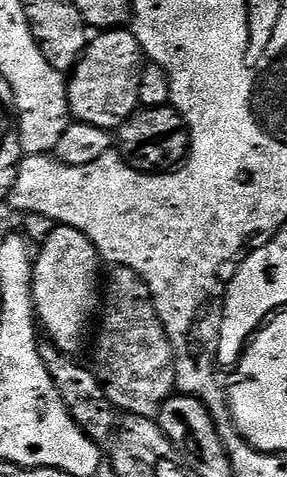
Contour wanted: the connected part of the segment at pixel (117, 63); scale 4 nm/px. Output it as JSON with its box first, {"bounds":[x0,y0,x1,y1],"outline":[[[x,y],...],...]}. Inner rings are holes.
{"bounds":[67,27,145,131],"outline":[[[124,27],[97,32],[89,40],[88,46],[84,49],[84,54],[76,62],[76,68],[72,70],[67,78],[69,114],[82,125],[89,125],[90,127],[98,127],[99,129],[109,131],[119,130],[124,120],[131,113],[136,112],[140,105],[138,87],[140,86],[140,76],[144,74],[145,64],[144,50],[136,42],[135,33]]]}

